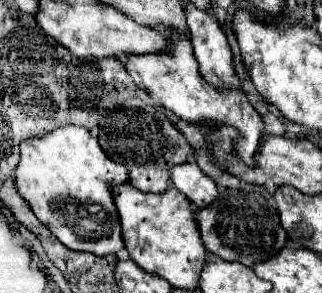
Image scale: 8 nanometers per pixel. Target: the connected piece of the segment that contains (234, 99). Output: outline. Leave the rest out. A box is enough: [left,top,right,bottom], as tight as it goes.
[126,30,264,166]

